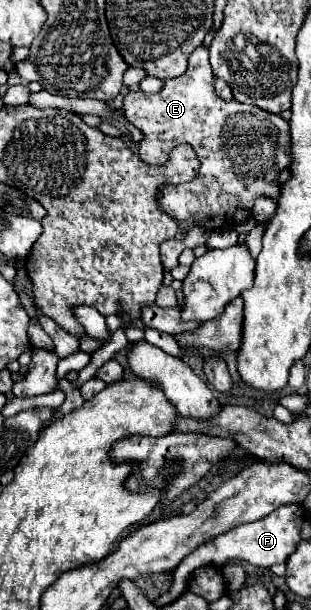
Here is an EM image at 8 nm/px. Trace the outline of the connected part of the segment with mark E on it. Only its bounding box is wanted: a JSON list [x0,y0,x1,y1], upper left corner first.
[123,47,291,231]

